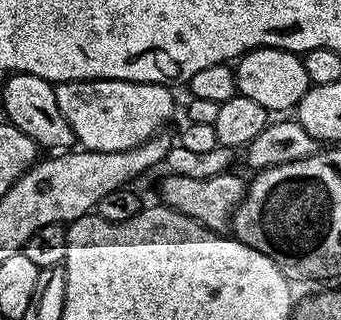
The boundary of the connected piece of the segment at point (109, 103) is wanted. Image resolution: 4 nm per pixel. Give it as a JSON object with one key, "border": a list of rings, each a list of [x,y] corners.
{"border":[[[78,79],[54,84],[57,105],[84,151],[117,153],[140,147],[164,130],[175,111],[172,88],[161,83],[134,83],[124,79]]]}

